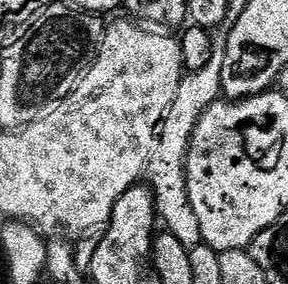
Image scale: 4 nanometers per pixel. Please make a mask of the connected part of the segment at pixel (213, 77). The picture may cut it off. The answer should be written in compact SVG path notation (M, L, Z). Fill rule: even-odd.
M218 32L213 37L213 54L207 67L203 67L199 71L188 71L182 76L179 91L175 91L175 99L165 113L165 120L159 126L159 136L155 142L153 156L149 158L147 184L153 190L160 224L171 235L175 235L175 239L179 239L179 243L183 243L188 250L202 244L202 240L199 219L195 219L195 207L191 207L191 199L187 191L185 160L189 154L195 127L199 123L199 119L203 119L203 111L207 111L207 107L211 107L211 103L222 100L223 59L228 38L228 32Z

